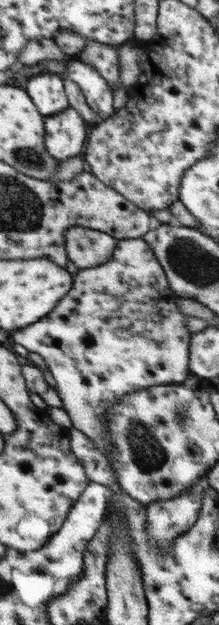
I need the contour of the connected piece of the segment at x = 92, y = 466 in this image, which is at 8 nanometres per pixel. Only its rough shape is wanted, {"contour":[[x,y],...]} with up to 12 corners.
{"contour":[[71,427],[71,451],[90,482],[106,487],[117,479],[99,447]]}

